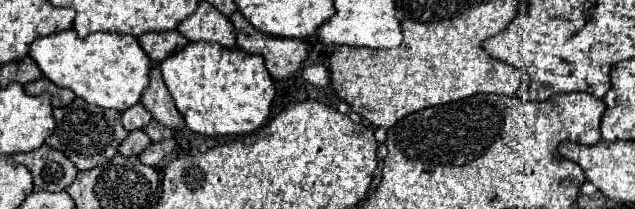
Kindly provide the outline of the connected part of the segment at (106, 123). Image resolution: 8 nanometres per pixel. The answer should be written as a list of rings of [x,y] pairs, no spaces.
[[[74,99],[70,105],[52,111],[56,127],[46,143],[58,151],[62,151],[80,171],[88,171],[96,165],[108,165],[108,161],[116,155],[120,141],[126,139],[128,131],[122,127],[120,113],[114,109],[102,109],[96,105],[88,105],[82,99]]]

